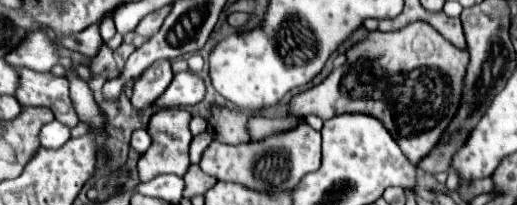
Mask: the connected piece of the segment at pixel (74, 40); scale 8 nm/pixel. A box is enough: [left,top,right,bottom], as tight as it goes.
[60,24,104,58]

